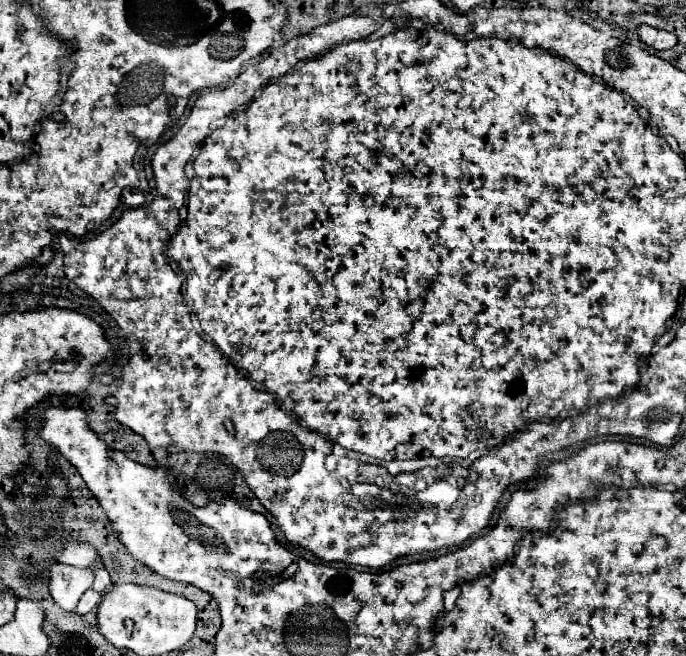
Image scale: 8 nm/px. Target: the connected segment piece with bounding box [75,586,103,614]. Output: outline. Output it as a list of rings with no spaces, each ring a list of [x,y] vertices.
[[[95,586],[95,588],[89,588],[89,590],[81,596],[75,612],[77,612],[77,614],[87,614],[91,608],[95,608],[95,606],[101,602],[101,598],[103,598],[103,594],[97,590],[97,586]]]

